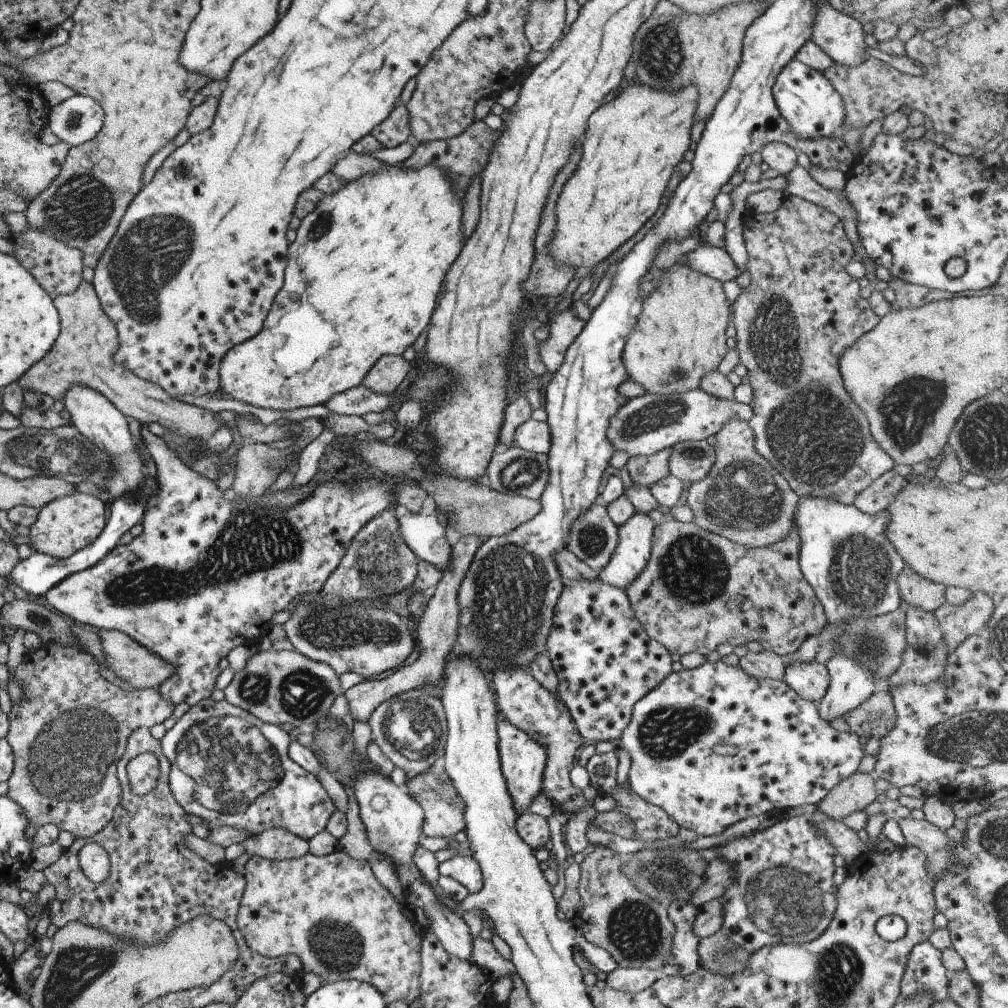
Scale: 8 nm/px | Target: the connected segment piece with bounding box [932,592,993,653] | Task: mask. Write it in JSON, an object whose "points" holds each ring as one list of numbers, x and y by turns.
{"points":[[973,594,965,604,943,602,932,614,939,623,947,652,953,652,965,638,984,634,987,620,991,618,993,604,985,594]]}

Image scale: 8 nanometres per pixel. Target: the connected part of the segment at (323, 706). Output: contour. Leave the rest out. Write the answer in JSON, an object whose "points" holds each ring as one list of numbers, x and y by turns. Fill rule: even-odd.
{"points":[[295,650,257,651,243,666,234,672,227,687,222,690,224,699,234,707,242,708,263,722,279,725,291,724,300,732,313,732,313,726,328,714,329,706,341,694,338,675,330,666,315,662]]}

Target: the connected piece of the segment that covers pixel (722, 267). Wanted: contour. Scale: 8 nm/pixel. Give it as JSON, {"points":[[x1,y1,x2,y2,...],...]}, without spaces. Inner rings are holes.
{"points":[[699,245,695,250,686,252,683,264,695,272,701,272,722,283,725,280,735,280,741,274,724,249,714,246]]}

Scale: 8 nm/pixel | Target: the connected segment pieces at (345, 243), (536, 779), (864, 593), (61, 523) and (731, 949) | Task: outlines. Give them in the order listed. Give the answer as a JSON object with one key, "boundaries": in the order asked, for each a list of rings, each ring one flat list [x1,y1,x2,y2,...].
{"boundaries":[[[425,164,419,170,407,170,399,168,399,165,389,165,389,168,381,168,375,174,363,174,361,178,346,182,337,192,326,194,321,202,315,206,313,212,309,212,303,220,300,220,296,230,295,240,287,247,287,264,283,273,283,286,275,294,270,310,264,318,262,329,249,340,235,345,224,355,218,366,219,395,233,400,241,400,257,408,270,408,271,410,291,410,317,404,325,404,331,396,347,392,351,388,357,388,363,382,367,371,383,355,401,355,407,346,411,346,423,328,427,326,431,313,434,311,443,274,447,272,449,264,455,260,463,246,461,236,461,205,463,195,461,192,451,192,453,182,447,178,447,174,437,168,435,164]],[[499,712,497,720,497,750,500,771,505,780,505,788,509,792,513,810,516,815,520,815,527,812,529,802,542,791,542,774,547,754,531,736,523,734,518,728,511,726]],[[799,498,794,512,795,528,799,536,798,565,803,578,819,600,829,624,839,626,851,618,873,618,902,606,896,578,904,562,885,536,887,522,889,514,886,509,867,515,853,504,841,504,831,498]],[[80,492,51,500,38,509,35,522,29,526,30,548,35,553,46,554,51,558,64,559,85,548,101,534,105,524,105,506,98,498]],[[716,931,699,939,697,956,699,957,699,967,705,968,713,974,731,976,735,972,741,972,747,966,751,952,745,952,733,942,728,942,723,936,723,932]]]}

